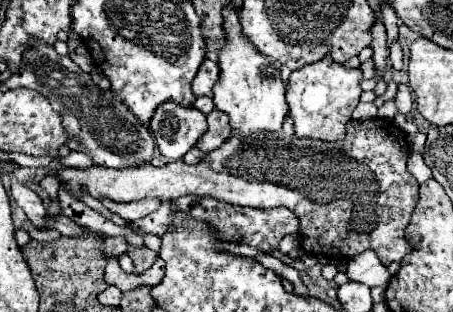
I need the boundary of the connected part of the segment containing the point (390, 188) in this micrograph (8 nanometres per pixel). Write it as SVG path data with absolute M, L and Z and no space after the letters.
M288 116L278 132L262 132L246 138L228 138L220 148L206 154L198 166L190 166L182 160L176 160L162 168L154 168L152 164L142 164L138 168L126 170L112 170L100 166L92 166L88 170L62 168L60 180L78 198L84 186L94 198L106 196L116 202L132 202L142 198L160 198L162 202L168 202L186 194L198 194L224 200L228 204L252 208L284 206L296 212L296 216L300 218L300 236L306 238L300 240L300 244L314 256L352 258L372 248L378 252L382 264L388 266L390 262L400 262L412 250L404 238L404 228L410 222L414 204L418 202L418 182L406 170L408 154L400 142L406 142L406 134L394 124L394 120L350 120L346 126L346 138L342 142L322 142L296 138L292 130L292 118Z

